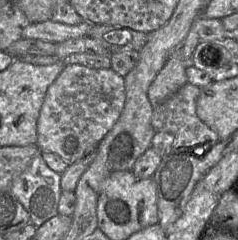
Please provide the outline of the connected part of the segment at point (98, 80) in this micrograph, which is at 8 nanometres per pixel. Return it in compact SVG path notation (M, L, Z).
M66 65L48 88L37 121L37 145L59 155L68 165L95 152L118 121L125 106L125 78L112 68Z

